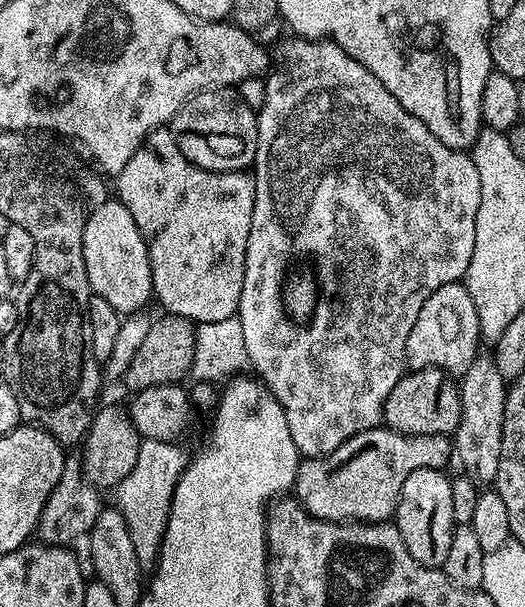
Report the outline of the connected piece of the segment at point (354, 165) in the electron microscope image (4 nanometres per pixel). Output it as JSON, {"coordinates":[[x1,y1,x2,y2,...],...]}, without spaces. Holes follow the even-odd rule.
{"coordinates":[[290,35,277,42,277,49,278,54,275,55,274,53,272,57,272,68,264,77,266,82,264,107,257,110,258,134,256,135,256,155,254,156,252,166,252,176,254,178,252,231,248,231,248,251,244,255,244,287,240,291,240,303,238,304,236,316,240,321,241,330,244,333,244,349,247,352,249,368,255,369,253,372,257,374,262,384,270,388,274,398,284,407,284,415,288,419,288,431,292,431,292,443,296,443,299,454,303,458,323,457,332,451,336,451,336,447,340,447,340,443,352,439,352,435,360,435,360,431,376,429,383,424,382,408,384,407,384,403,388,399,388,395,392,395,392,387,396,387,396,383,408,369,406,364,406,344,408,343,408,335,412,335,412,326,416,324,416,319,420,315,420,307,424,307,428,295,432,295,440,287,444,287,453,281,461,282,465,278,468,271,468,263,472,259,472,251,476,247,476,211,480,211,480,171,476,171,476,163,472,163,469,152,453,149,444,143,440,143,440,139,436,139,436,135,432,135,432,131,428,131,428,127,424,127,424,123,420,123,420,119,416,119,408,111,404,111,404,107,400,107,397,99,384,87,384,83,380,83,380,79,376,79,376,75,372,75,372,71,368,71,363,65,356,63,356,59,352,59,348,55,348,51,341,49,334,41],[293,257,311,257,314,260,315,267,318,268,318,273,316,272,318,306,314,308,314,314,310,316,308,323,295,321,286,312,286,306,282,303,282,287,288,276,286,268,289,267,290,260]]}

